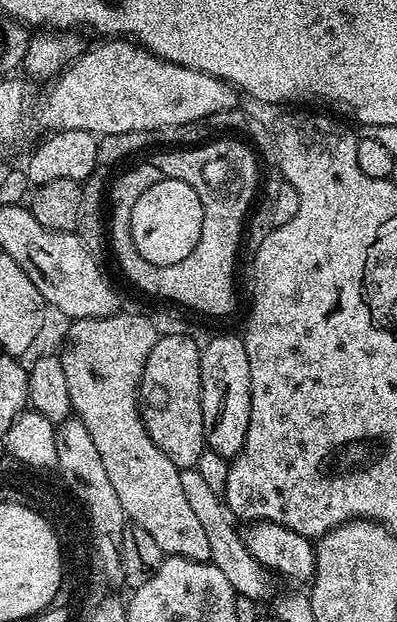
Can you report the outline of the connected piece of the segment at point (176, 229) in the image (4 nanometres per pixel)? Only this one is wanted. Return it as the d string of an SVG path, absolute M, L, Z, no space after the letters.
M160 177L149 182L146 193L134 201L128 224L138 253L153 265L166 266L177 264L194 253L203 220L202 201L194 189L183 181Z

